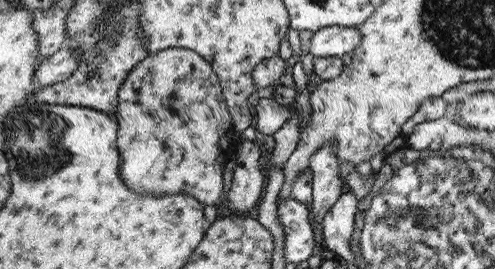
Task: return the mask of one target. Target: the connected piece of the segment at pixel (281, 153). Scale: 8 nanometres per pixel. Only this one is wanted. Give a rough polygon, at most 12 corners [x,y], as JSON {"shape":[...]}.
{"shape":[[297,113],[271,134],[274,145],[268,162],[282,169],[299,137]]}

